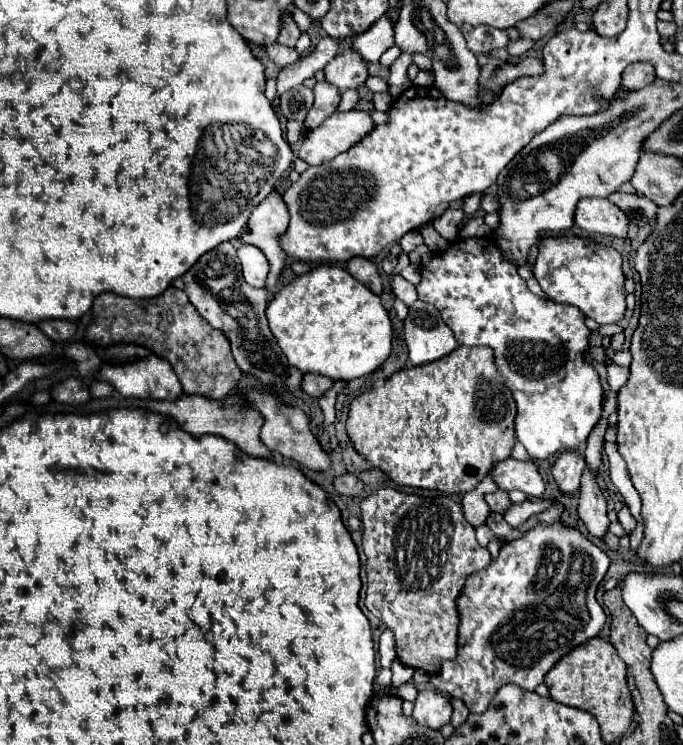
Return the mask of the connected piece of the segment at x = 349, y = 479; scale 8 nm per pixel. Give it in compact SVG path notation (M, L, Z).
M344 473L344 475L338 475L334 479L334 489L340 493L340 495L348 495L348 497L354 497L354 495L360 495L364 491L364 485L362 481L352 475L352 473Z

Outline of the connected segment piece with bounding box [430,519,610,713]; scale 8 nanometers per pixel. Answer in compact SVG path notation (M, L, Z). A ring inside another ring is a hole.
M556 519L554 523L536 523L532 529L528 529L520 539L514 539L510 543L506 543L502 549L500 549L500 555L494 563L490 563L486 569L482 571L476 571L476 573L470 573L466 577L466 583L462 587L462 593L458 595L456 599L456 611L458 611L458 655L450 661L444 661L440 671L430 675L430 685L444 693L444 695L450 695L450 697L456 697L456 699L462 699L464 705L470 709L470 713L484 713L488 707L490 707L490 701L494 699L496 691L502 687L502 685L508 685L508 683L516 683L520 685L522 689L526 691L534 691L542 681L544 681L544 675L554 667L554 663L564 657L568 651L572 651L574 647L582 645L584 641L596 637L602 629L602 625L606 623L606 613L604 609L598 605L596 601L596 589L598 589L598 583L604 579L606 571L610 567L610 557L598 549L586 535L582 535L576 527L568 525L566 521L562 519Z

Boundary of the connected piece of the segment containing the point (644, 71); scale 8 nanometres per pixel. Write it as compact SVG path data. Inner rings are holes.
M634 63L630 67L626 67L626 71L622 73L622 87L624 89L642 89L646 85L650 85L656 79L654 75L654 67L646 65L646 63Z

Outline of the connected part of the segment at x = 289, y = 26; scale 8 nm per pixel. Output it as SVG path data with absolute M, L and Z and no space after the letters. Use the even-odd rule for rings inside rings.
M282 15L282 29L280 29L278 43L286 45L286 47L294 47L298 37L300 37L300 29L296 27L294 19L290 15Z

